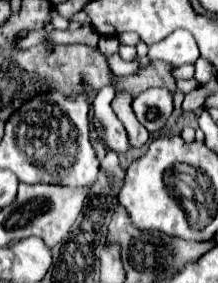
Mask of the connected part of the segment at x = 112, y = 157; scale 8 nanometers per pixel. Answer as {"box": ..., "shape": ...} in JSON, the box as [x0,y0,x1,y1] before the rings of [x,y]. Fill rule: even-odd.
{"box":[101,151,125,179],"shape":[[[108,151],[101,163],[101,166],[112,172],[117,172],[117,173],[114,173],[114,175],[120,179],[124,179],[125,170],[121,167],[120,161],[118,159],[118,155],[116,152]]]}

